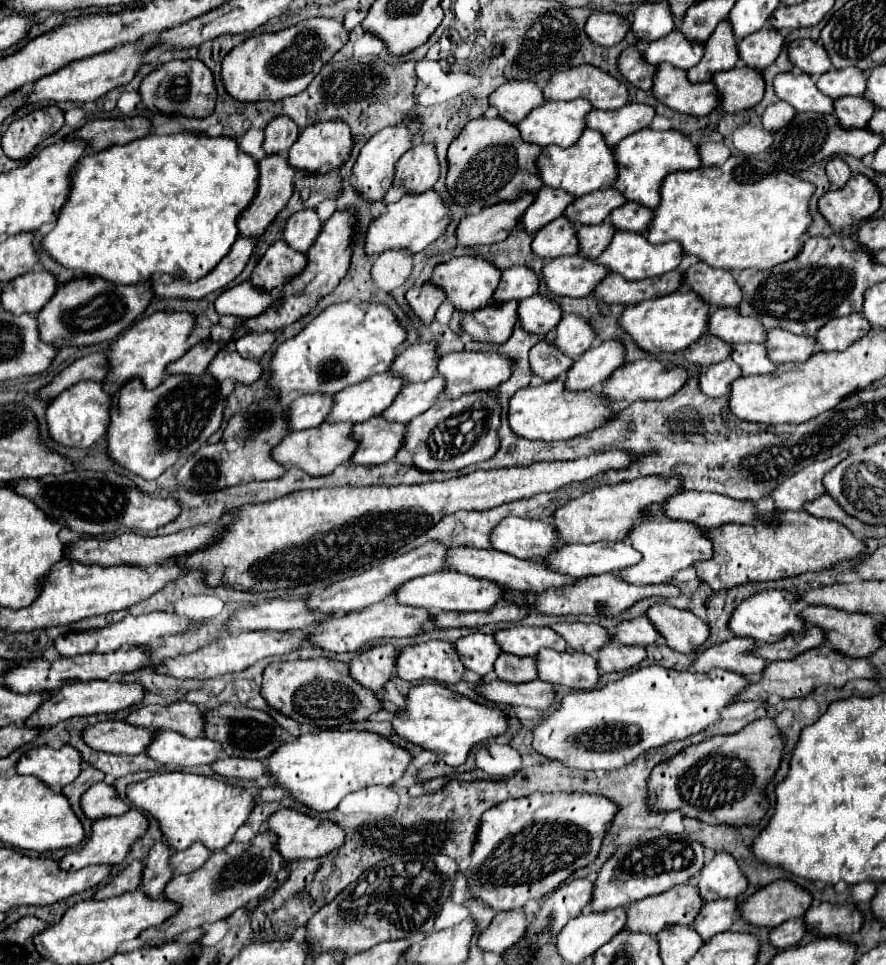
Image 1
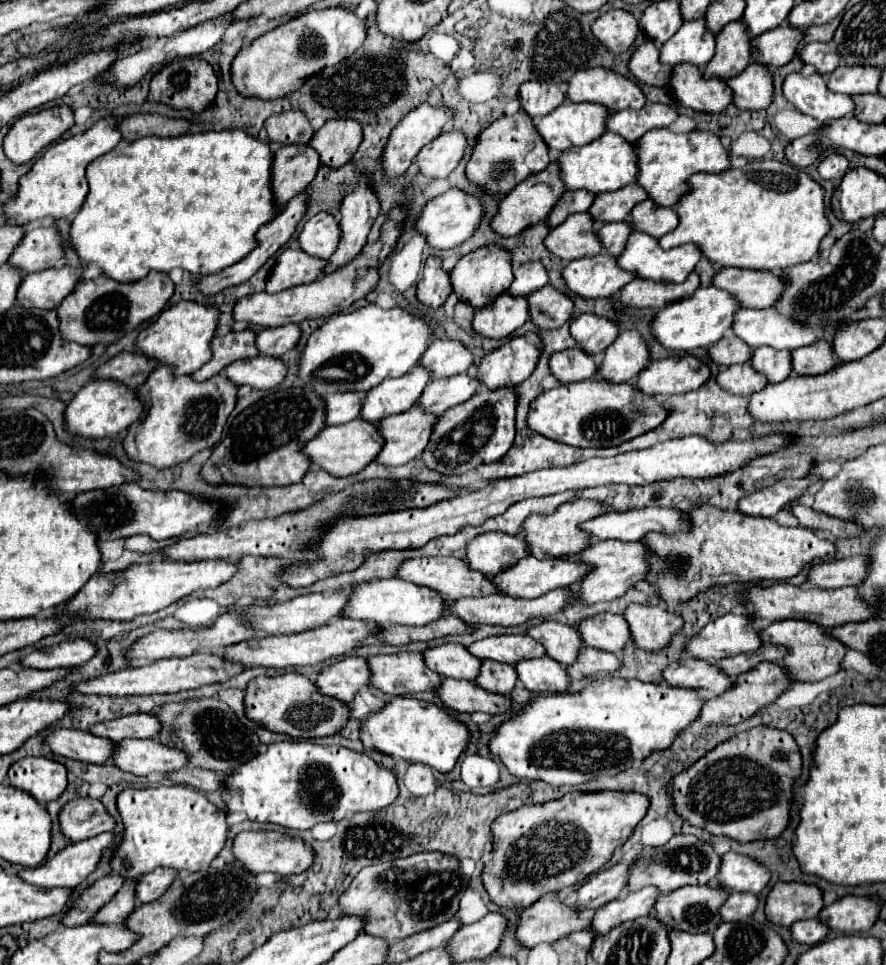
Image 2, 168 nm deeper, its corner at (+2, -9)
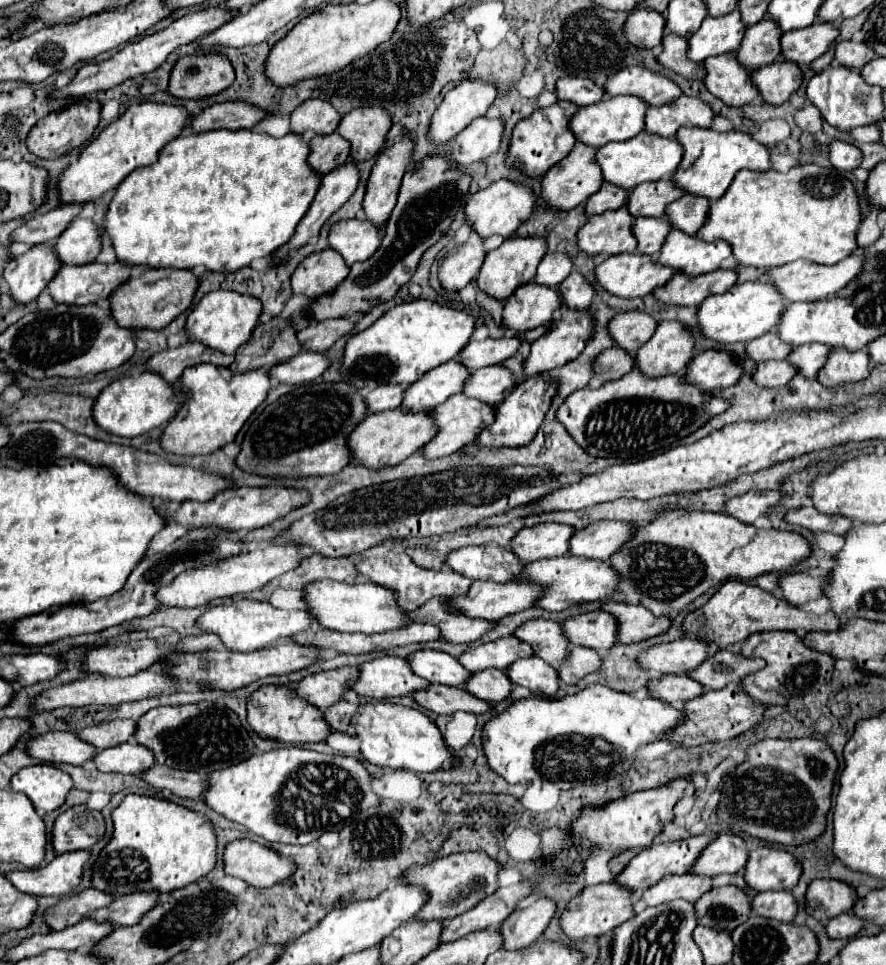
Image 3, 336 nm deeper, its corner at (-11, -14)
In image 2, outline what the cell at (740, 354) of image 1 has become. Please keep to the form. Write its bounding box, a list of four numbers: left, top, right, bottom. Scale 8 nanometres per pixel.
[750,346,792,384]

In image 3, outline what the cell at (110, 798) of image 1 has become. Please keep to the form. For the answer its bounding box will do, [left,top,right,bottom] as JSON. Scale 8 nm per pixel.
[53,805,105,855]

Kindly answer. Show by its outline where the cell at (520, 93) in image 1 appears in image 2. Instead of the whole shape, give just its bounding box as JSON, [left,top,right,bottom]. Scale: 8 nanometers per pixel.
[520,80,566,118]

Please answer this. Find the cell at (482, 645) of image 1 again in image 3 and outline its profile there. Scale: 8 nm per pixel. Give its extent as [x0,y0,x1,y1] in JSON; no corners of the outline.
[407,649,471,689]

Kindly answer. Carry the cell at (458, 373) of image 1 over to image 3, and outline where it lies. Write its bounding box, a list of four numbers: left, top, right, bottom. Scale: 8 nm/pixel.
[523,307,593,377]

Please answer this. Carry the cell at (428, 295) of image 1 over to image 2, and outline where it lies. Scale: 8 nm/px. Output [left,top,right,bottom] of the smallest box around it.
[418,256,452,308]

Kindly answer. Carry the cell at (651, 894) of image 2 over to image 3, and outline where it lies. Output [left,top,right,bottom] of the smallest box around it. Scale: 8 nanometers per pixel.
[641,875,711,907]

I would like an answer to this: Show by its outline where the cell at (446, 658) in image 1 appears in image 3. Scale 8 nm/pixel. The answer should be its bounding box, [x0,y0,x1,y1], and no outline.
[351,657,429,699]

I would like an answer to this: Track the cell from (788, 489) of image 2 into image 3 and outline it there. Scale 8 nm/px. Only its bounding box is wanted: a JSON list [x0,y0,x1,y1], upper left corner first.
[725,491,781,523]

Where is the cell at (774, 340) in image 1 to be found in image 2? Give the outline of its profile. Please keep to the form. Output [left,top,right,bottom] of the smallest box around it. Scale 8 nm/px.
[792,342,842,376]

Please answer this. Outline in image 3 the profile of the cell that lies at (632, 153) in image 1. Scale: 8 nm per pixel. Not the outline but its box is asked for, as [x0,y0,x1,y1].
[673,127,769,199]

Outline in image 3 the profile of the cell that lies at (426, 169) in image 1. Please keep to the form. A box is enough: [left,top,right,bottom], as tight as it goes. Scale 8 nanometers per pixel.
[451,117,503,169]

